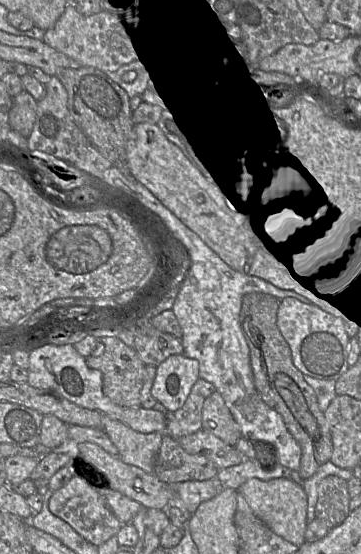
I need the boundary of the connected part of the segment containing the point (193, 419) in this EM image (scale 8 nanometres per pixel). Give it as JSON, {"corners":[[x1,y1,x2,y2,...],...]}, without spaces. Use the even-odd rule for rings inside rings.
{"corners":[[199,378,193,385,184,405,176,411,167,411,167,426,164,435,178,440,202,429,203,404,214,391,216,389,213,384]]}

